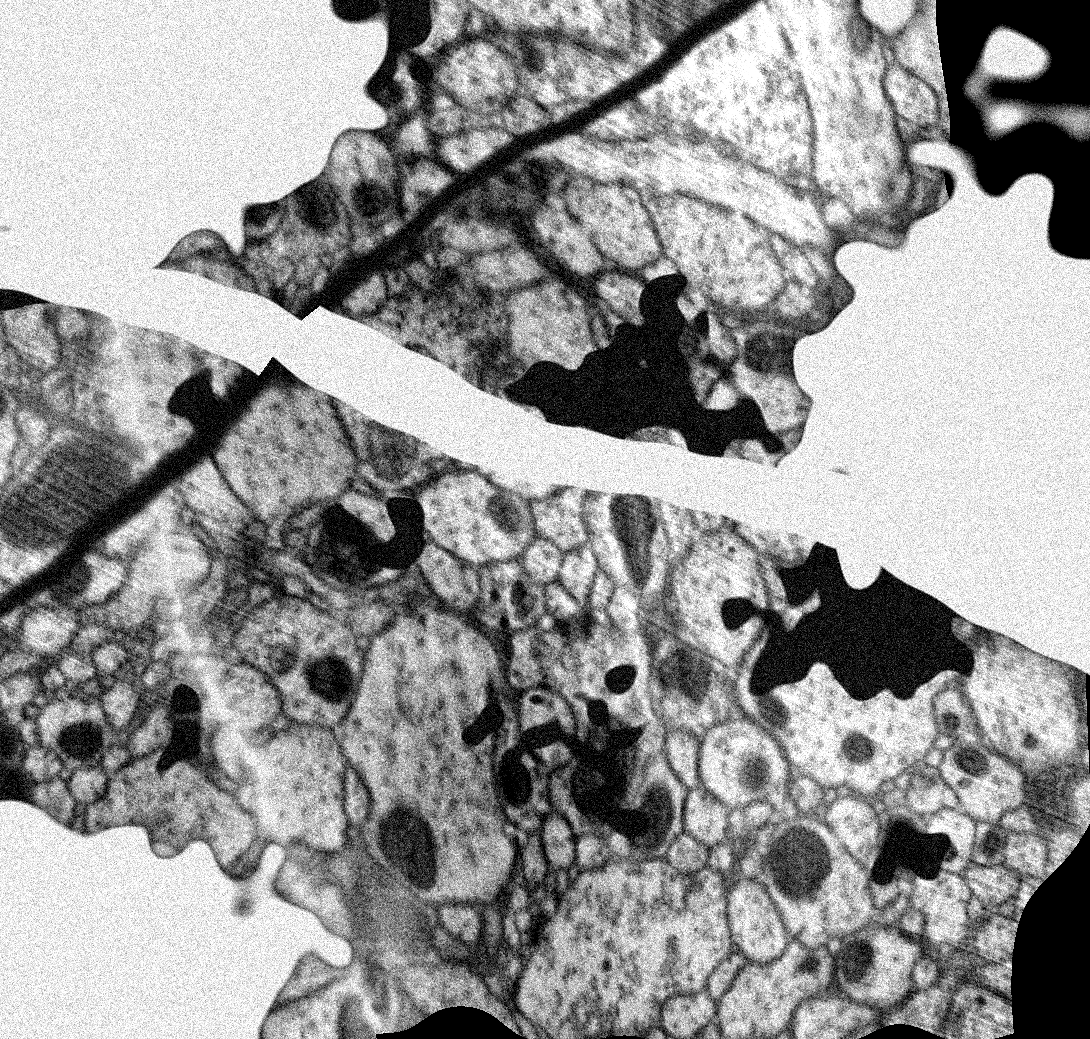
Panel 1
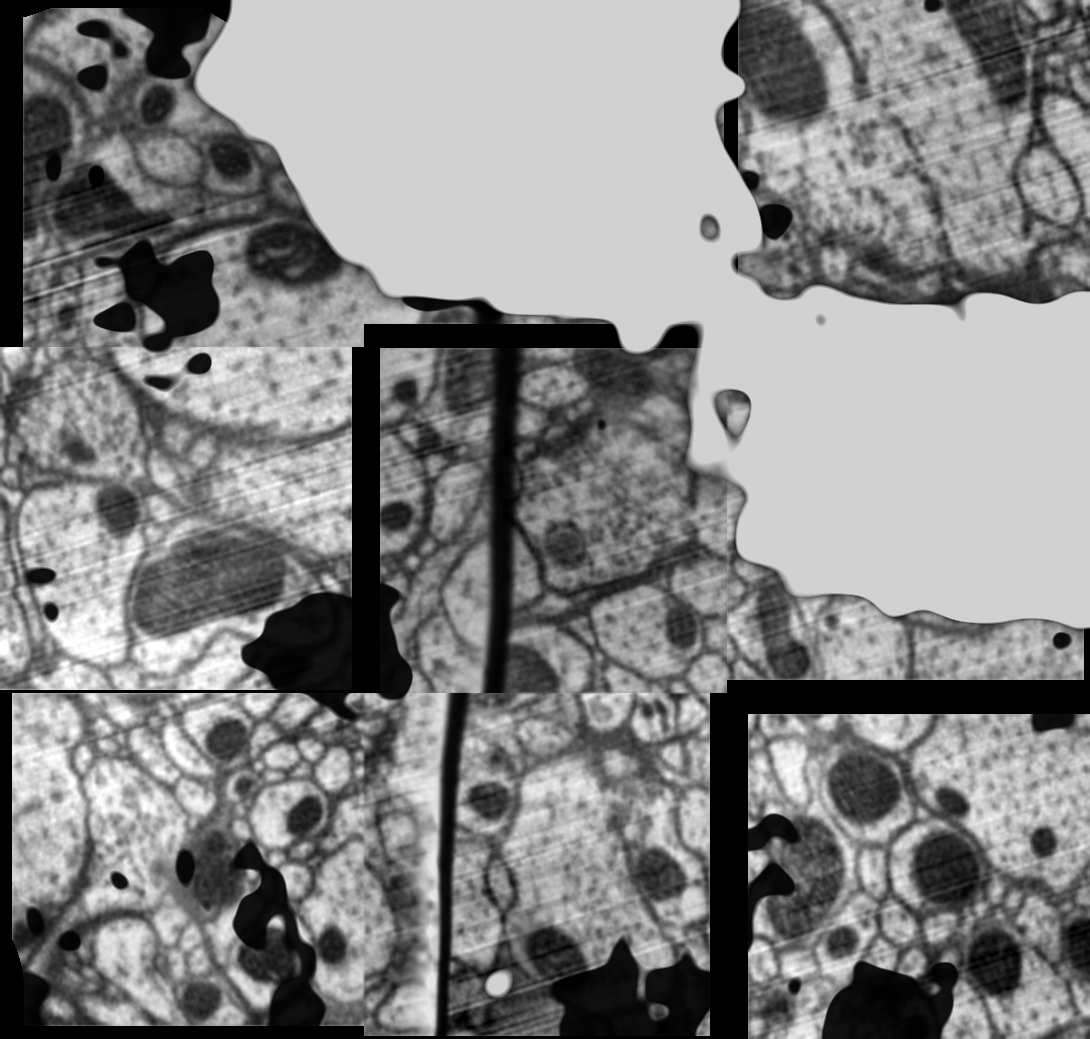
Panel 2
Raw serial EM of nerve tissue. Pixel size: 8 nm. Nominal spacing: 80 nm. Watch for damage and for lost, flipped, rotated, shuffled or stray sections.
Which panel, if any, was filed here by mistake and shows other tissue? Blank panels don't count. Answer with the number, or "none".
none

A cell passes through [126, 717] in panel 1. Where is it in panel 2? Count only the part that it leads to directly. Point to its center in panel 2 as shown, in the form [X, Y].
[333, 773]

